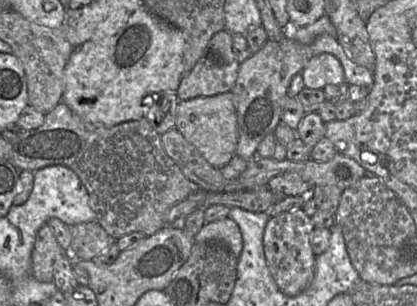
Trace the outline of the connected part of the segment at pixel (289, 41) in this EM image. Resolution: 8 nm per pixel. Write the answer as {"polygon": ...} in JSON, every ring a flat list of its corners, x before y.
{"polygon":[[286,35,280,41,268,40,256,53,239,64,238,74,230,93,236,112,237,143,235,154,246,161,256,155,259,143,266,135,274,133,280,123,282,99,292,78,303,70,306,63,321,53,330,53,337,57,344,70,345,84,354,84,369,90,373,85,373,73,353,62,348,57,335,36,321,35,310,44,302,44]]}

